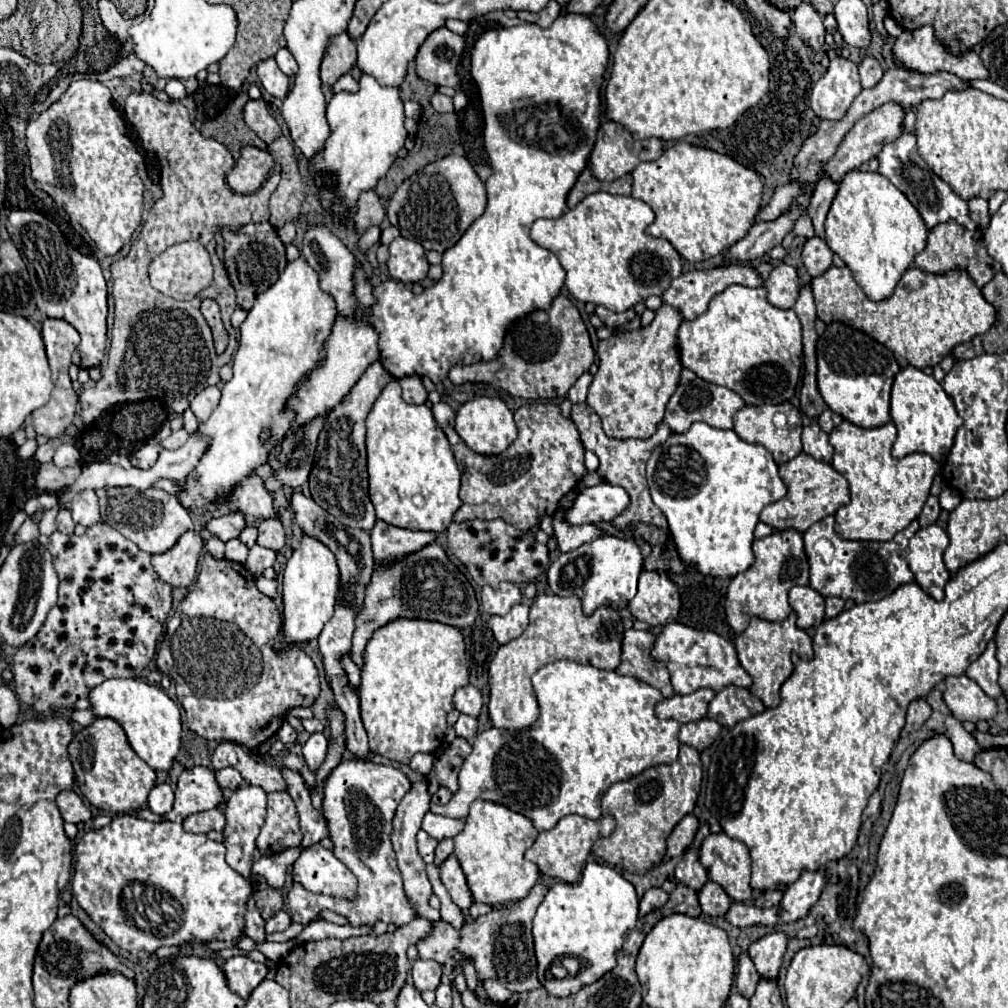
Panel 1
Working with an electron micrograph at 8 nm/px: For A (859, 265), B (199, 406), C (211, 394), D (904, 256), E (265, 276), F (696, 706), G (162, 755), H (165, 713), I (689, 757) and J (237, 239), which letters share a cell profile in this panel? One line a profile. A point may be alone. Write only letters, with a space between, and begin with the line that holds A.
A D
B C
E J
F
G H
I

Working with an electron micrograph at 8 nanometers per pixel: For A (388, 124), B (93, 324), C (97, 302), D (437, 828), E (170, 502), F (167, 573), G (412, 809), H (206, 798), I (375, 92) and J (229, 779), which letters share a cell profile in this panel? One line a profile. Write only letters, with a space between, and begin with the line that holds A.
A I
B C
D
E
F
G
H
J

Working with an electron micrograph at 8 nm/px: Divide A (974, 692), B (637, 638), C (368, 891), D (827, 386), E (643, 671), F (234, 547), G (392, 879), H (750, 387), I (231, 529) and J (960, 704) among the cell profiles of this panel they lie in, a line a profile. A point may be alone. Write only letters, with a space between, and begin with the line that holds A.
A J
B E
C G
D
F
H
I

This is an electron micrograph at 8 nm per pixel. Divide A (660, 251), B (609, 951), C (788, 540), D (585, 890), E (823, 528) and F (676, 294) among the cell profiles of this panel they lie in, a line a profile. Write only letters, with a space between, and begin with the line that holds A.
A
B D
C
E
F

